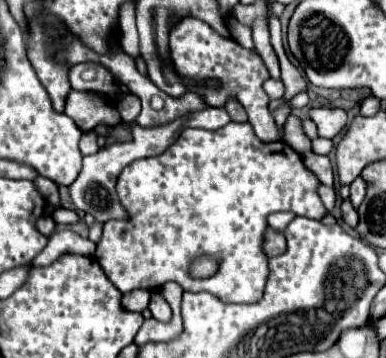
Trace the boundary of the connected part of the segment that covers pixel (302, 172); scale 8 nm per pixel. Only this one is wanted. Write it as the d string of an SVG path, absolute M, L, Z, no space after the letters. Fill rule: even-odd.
M231 121L227 123L225 127L217 129L217 131L207 131L207 129L185 129L179 139L165 151L161 153L159 157L150 157L135 161L131 165L125 167L119 175L119 181L117 181L117 193L119 193L119 199L123 203L123 207L129 211L129 221L107 221L103 225L103 232L101 240L96 245L96 251L94 258L97 259L99 265L107 277L113 281L113 285L121 291L121 293L129 293L133 289L147 289L149 291L158 290L163 283L167 281L175 281L179 283L183 289L197 289L197 291L209 291L213 293L215 297L219 297L223 303L257 303L261 297L263 297L263 291L265 291L265 285L267 285L267 277L269 277L269 257L263 249L263 243L265 243L265 231L267 231L267 217L271 213L277 213L277 211L291 211L295 215L303 215L303 217L309 217L309 219L323 219L327 215L327 209L319 197L319 179L317 175L313 175L305 163L303 163L303 157L291 149L287 143L283 141L275 141L275 143L265 143L261 141L251 123L245 121L245 123L237 123L237 121ZM197 257L213 257L219 261L219 269L215 275L207 277L207 279L195 279L191 275L191 263L197 259Z

